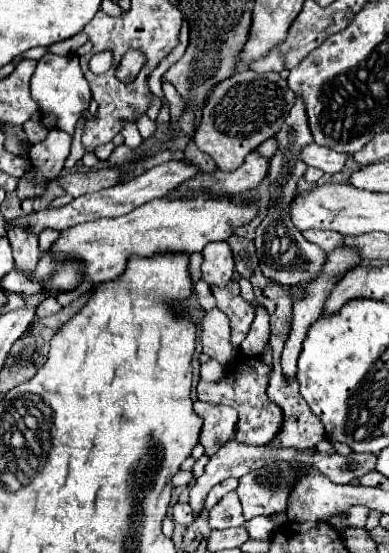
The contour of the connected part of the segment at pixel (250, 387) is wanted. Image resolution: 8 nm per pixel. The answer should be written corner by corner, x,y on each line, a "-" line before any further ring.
236,356
234,364
230,364
230,366
234,366
234,368
228,368
228,374
222,380
218,380
218,382
200,380
198,382
198,386
196,386
198,400
210,400
212,404
226,404
238,412
238,428
234,434
236,442
254,444
254,446
270,444
270,440
274,440
274,436
278,436
278,428
282,428
282,408
278,408
278,404
274,404
266,396
270,370
266,368
266,364
262,364
262,356
260,358

